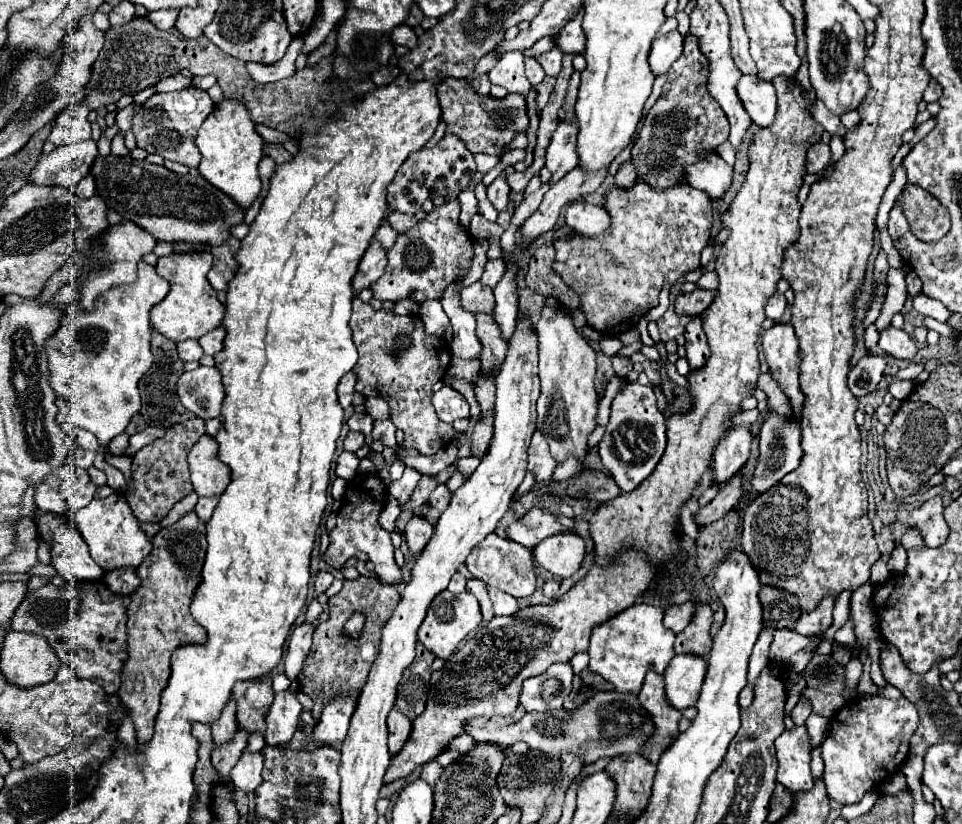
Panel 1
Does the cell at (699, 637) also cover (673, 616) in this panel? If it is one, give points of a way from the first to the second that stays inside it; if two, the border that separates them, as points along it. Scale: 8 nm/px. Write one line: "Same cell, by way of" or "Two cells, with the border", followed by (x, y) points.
Two cells, with the border (676, 634), (681, 633), (687, 627), (687, 624), (690, 623), (690, 619), (692, 619), (693, 617), (695, 602)

